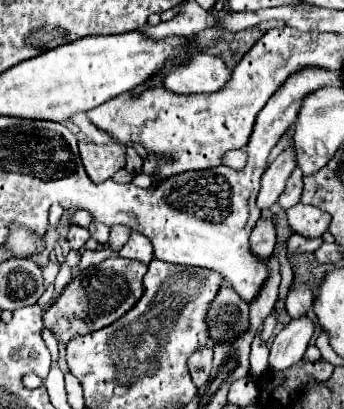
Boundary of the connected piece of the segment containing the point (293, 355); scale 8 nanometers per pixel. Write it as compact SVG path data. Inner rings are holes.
M308 318L292 320L284 330L274 338L270 346L270 370L282 372L294 364L298 364L308 348L308 342L312 338L314 324Z

